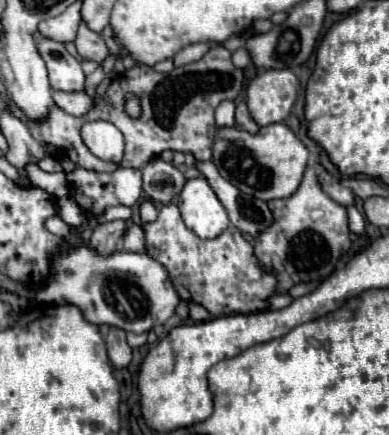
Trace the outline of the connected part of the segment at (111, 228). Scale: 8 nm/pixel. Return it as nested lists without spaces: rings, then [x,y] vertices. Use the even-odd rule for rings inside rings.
[[[111,221],[111,223],[103,223],[99,227],[95,227],[91,239],[89,239],[89,247],[93,247],[99,255],[111,255],[113,251],[117,251],[121,245],[121,237],[127,229],[125,221]]]

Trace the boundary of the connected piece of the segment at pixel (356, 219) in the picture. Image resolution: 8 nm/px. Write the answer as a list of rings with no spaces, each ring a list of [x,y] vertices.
[[[347,207],[349,211],[349,227],[355,235],[365,235],[365,219],[357,207]]]

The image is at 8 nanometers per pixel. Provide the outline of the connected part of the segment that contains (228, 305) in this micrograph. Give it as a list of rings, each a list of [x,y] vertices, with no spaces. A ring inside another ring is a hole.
[[[163,205],[155,223],[143,223],[147,253],[159,261],[171,277],[183,301],[203,305],[213,317],[233,313],[257,313],[269,307],[269,299],[277,291],[273,271],[259,265],[253,245],[241,235],[237,227],[225,229],[215,239],[199,239],[189,231],[179,215],[177,205]]]

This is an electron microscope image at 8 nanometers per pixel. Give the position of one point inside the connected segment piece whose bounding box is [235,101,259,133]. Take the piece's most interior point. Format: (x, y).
(242, 118)

